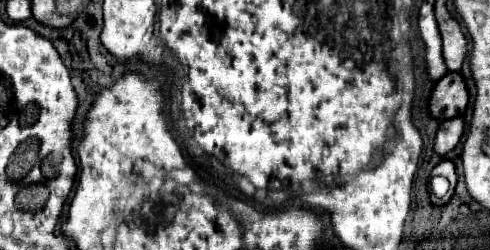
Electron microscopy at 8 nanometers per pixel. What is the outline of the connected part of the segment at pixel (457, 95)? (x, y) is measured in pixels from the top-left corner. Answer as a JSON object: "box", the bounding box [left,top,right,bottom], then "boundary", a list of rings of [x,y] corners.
{"box":[428,72,468,120],"boundary":[[[450,72],[440,78],[430,94],[428,110],[436,120],[448,120],[462,116],[468,104],[468,90],[458,72]]]}

